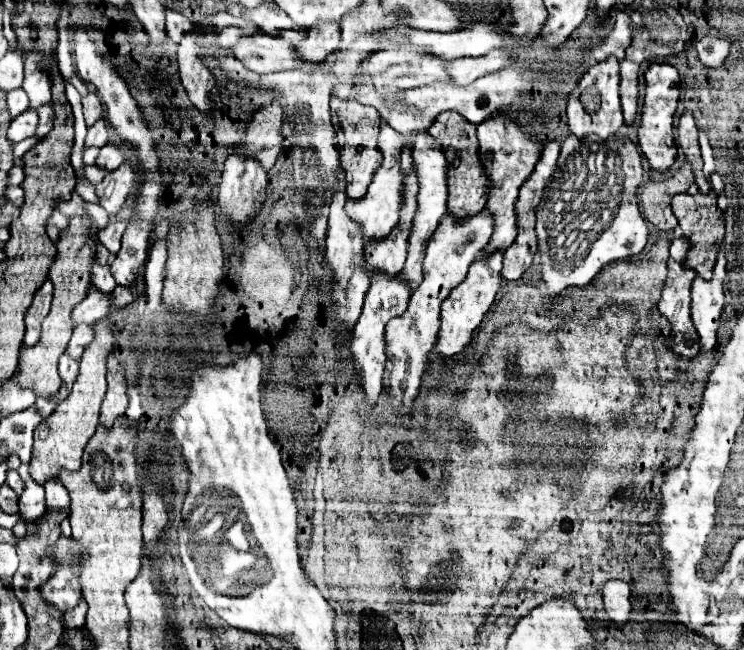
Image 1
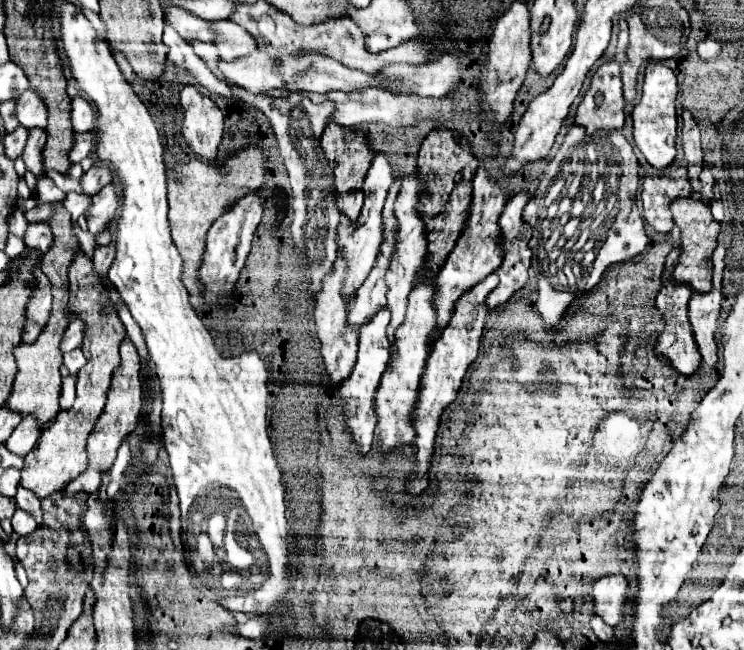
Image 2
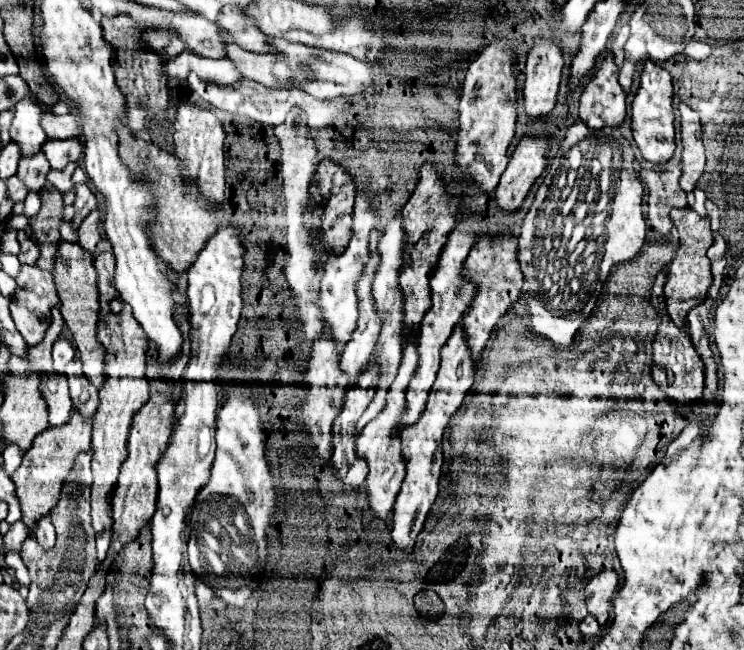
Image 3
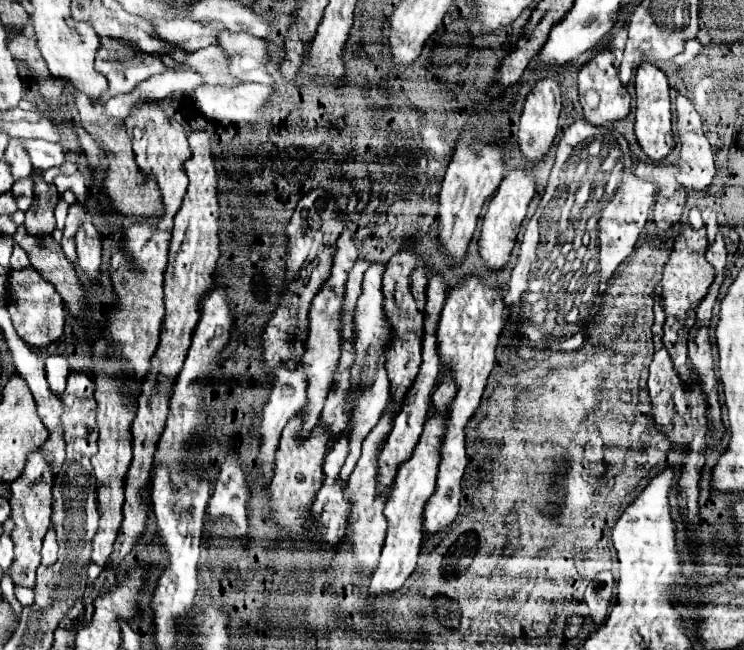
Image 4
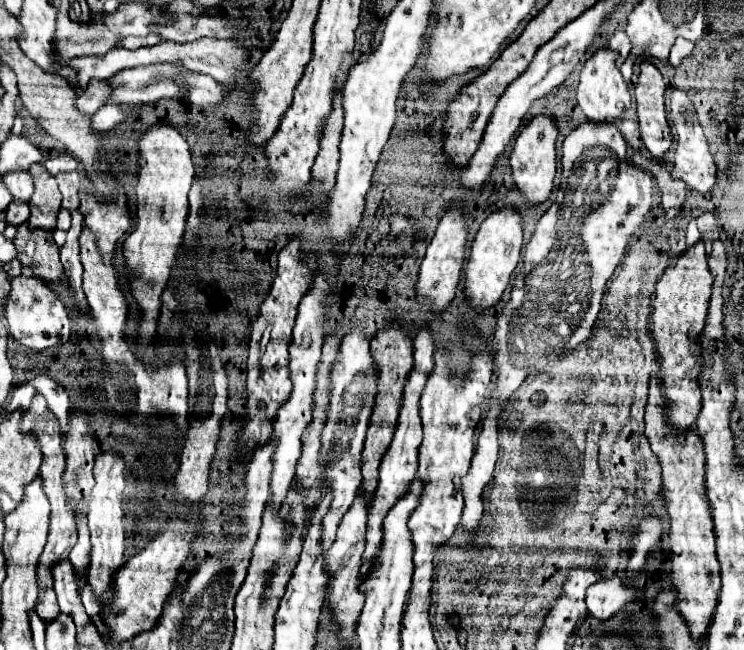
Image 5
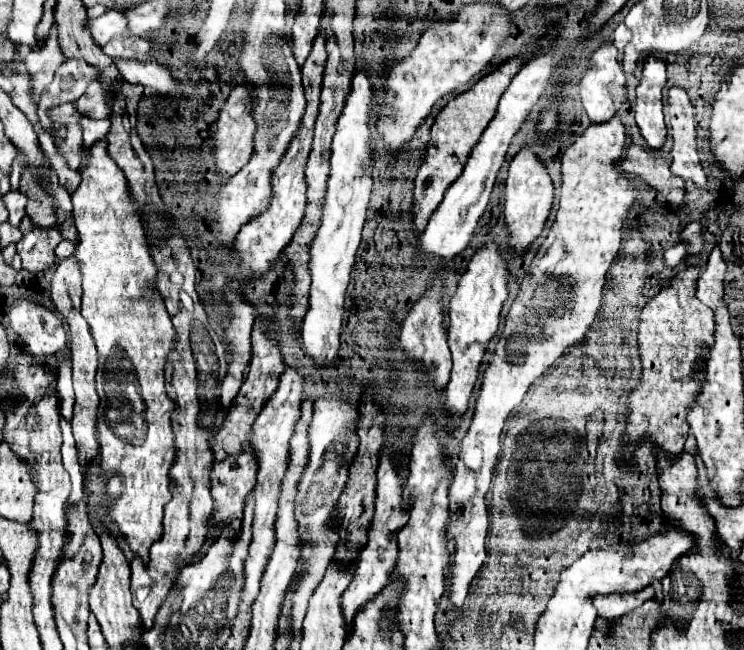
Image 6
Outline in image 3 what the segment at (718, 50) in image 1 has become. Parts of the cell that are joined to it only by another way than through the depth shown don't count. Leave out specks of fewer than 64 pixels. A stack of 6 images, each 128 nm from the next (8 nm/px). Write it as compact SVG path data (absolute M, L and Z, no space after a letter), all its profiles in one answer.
M690 40L690 42L688 42L688 46L686 46L686 50L684 50L684 54L692 56L694 60L701 61L710 54L710 50L712 50L712 46L710 46L710 44L700 42L700 40Z

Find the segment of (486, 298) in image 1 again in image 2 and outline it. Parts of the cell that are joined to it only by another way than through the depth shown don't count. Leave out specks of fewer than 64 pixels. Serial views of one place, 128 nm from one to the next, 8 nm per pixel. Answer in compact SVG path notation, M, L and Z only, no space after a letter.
M492 272L492 274L488 274L488 278L482 280L482 284L476 284L476 288L470 288L468 292L464 292L464 296L460 296L460 300L456 302L456 308L452 312L452 320L442 330L442 336L432 342L432 348L430 348L430 354L428 354L428 360L426 360L426 366L424 366L424 372L420 378L420 398L418 398L416 408L414 408L418 466L408 476L408 484L406 484L406 490L414 496L418 496L428 486L426 472L428 472L430 456L434 452L434 438L436 438L440 414L456 398L456 392L462 384L462 378L464 378L468 366L478 356L480 336L482 336L482 330L484 330L484 324L488 318L488 308L484 308L484 300L488 298L488 292L492 292L492 288L496 288L496 284L498 284L498 280L496 280L496 274Z

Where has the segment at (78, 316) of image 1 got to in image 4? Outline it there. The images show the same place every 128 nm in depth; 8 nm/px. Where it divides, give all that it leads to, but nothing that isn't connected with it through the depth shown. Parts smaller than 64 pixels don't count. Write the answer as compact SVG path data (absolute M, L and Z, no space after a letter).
M50 354L46 358L46 378L48 378L50 388L54 388L56 394L64 392L68 374L70 374L70 366L64 354Z

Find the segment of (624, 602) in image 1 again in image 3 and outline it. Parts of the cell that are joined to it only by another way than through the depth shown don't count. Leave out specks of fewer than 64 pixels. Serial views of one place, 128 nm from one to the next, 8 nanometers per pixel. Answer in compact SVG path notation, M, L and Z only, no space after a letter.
M604 570L588 580L586 584L586 604L588 612L596 616L600 626L606 626L610 620L610 608L612 598L618 592L618 572L616 570Z

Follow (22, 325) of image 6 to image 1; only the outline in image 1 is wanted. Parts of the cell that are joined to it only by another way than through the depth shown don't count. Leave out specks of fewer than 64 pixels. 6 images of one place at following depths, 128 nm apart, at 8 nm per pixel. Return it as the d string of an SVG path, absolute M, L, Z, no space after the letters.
M46 280L42 284L42 288L36 292L36 296L28 308L28 314L24 316L24 324L26 324L24 344L26 346L34 346L40 340L40 324L50 310L50 302L52 302L52 282Z

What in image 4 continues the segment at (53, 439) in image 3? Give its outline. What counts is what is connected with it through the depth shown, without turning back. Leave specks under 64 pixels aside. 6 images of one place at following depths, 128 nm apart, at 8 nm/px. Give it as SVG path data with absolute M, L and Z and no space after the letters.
M38 448L28 456L28 462L24 466L24 472L20 478L16 478L10 484L10 506L12 506L12 518L16 522L16 528L12 530L12 540L16 544L14 552L14 564L10 568L10 576L16 584L22 586L34 586L36 580L36 568L40 564L40 548L42 548L42 538L50 528L50 514L52 514L52 486L54 486L54 474L52 466L44 458L44 450Z

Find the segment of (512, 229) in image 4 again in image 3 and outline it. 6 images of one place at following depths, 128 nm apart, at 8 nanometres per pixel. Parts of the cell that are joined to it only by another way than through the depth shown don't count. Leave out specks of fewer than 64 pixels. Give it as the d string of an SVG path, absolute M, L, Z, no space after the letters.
M526 134L516 144L510 162L500 176L500 184L494 192L502 210L520 208L530 186L548 166L548 154L556 136L552 134Z

